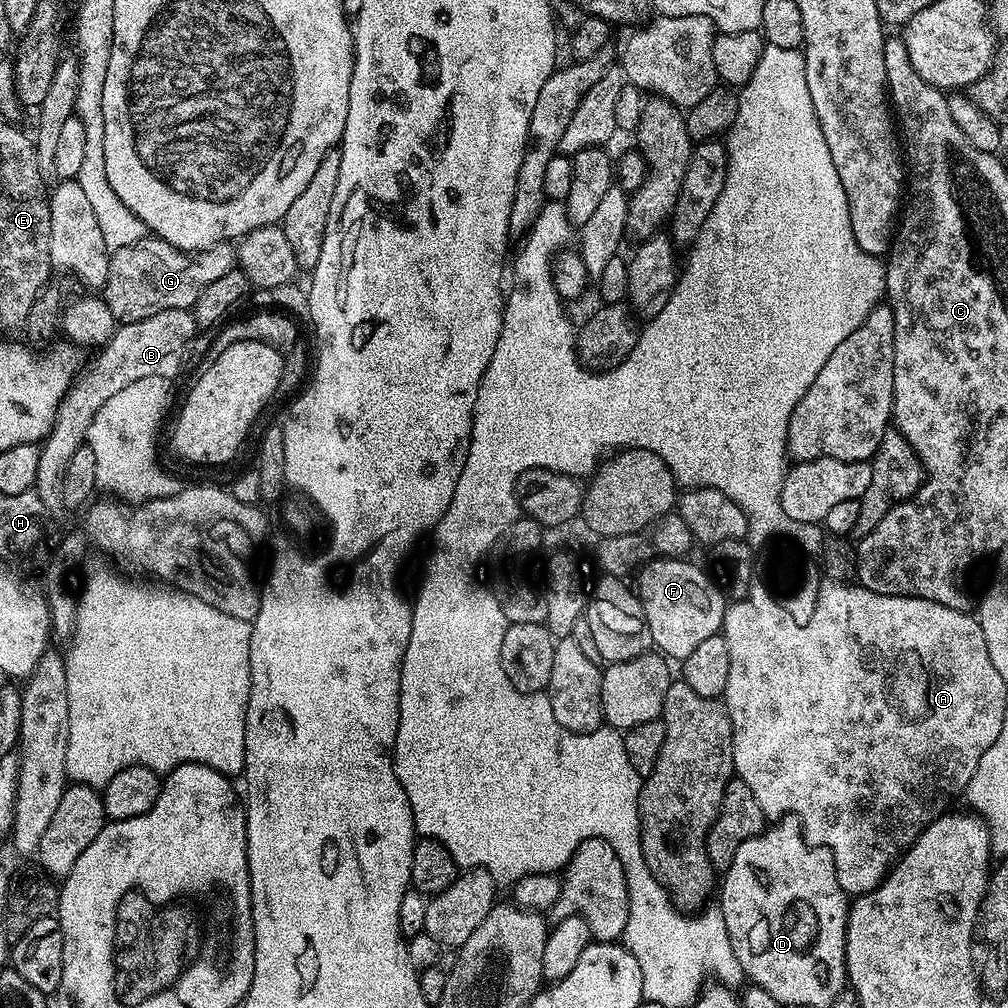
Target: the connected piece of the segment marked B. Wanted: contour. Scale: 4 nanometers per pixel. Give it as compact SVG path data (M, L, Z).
M187 308L162 310L162 314L150 314L138 322L120 324L116 333L95 355L94 362L68 388L62 403L59 404L54 426L50 434L41 443L36 487L49 517L56 520L66 509L62 502L63 477L72 455L87 441L90 423L96 420L97 412L118 390L138 382L141 378L166 378L171 381L180 372L184 364L184 355L188 352L188 343L198 335L198 329L191 311Z

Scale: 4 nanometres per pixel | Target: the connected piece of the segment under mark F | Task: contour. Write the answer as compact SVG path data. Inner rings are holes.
M661 557L649 561L637 578L636 593L643 606L653 645L667 659L683 660L703 639L717 635L723 629L727 597L723 591L709 592L703 572L690 560Z

